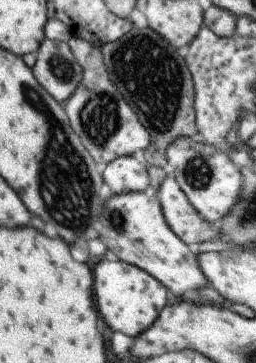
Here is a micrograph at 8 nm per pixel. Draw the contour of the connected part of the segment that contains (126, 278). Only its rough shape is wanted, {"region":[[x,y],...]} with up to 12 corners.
{"region":[[117,259],[93,266],[97,312],[111,330],[139,336],[167,289]]}

